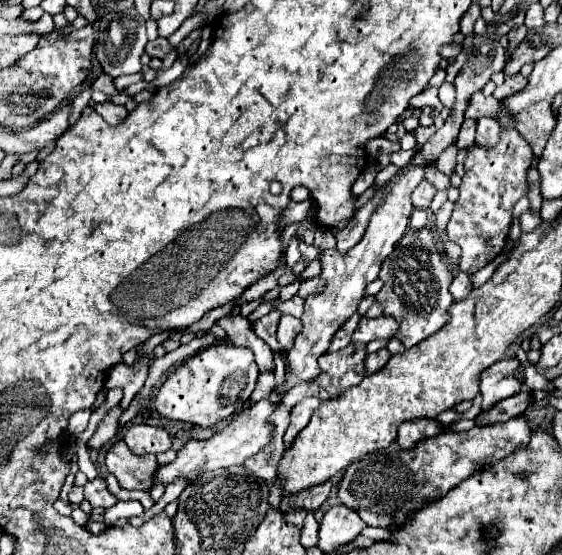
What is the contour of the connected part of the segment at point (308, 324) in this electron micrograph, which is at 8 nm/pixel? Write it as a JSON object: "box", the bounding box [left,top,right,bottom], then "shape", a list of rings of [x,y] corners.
{"box":[278,166,426,396],"shape":[[[426,166],[400,168],[390,178],[390,190],[388,190],[384,202],[372,214],[370,224],[364,232],[364,238],[350,252],[340,254],[336,248],[334,250],[324,250],[324,254],[318,262],[322,264],[322,274],[320,276],[326,278],[328,286],[322,294],[306,298],[306,310],[304,310],[304,316],[302,316],[304,328],[296,336],[292,350],[288,352],[288,364],[290,364],[292,372],[286,374],[286,384],[280,388],[278,396],[282,396],[294,384],[310,382],[318,374],[318,362],[316,360],[328,350],[334,332],[346,322],[346,318],[350,318],[350,314],[356,312],[356,306],[362,300],[364,288],[368,286],[368,282],[374,282],[378,278],[382,258],[386,258],[386,254],[390,254],[390,250],[394,250],[394,246],[398,244],[398,240],[406,232],[408,222],[410,222],[410,214],[414,210],[414,206],[410,202],[410,194],[422,182],[424,168]]]}

